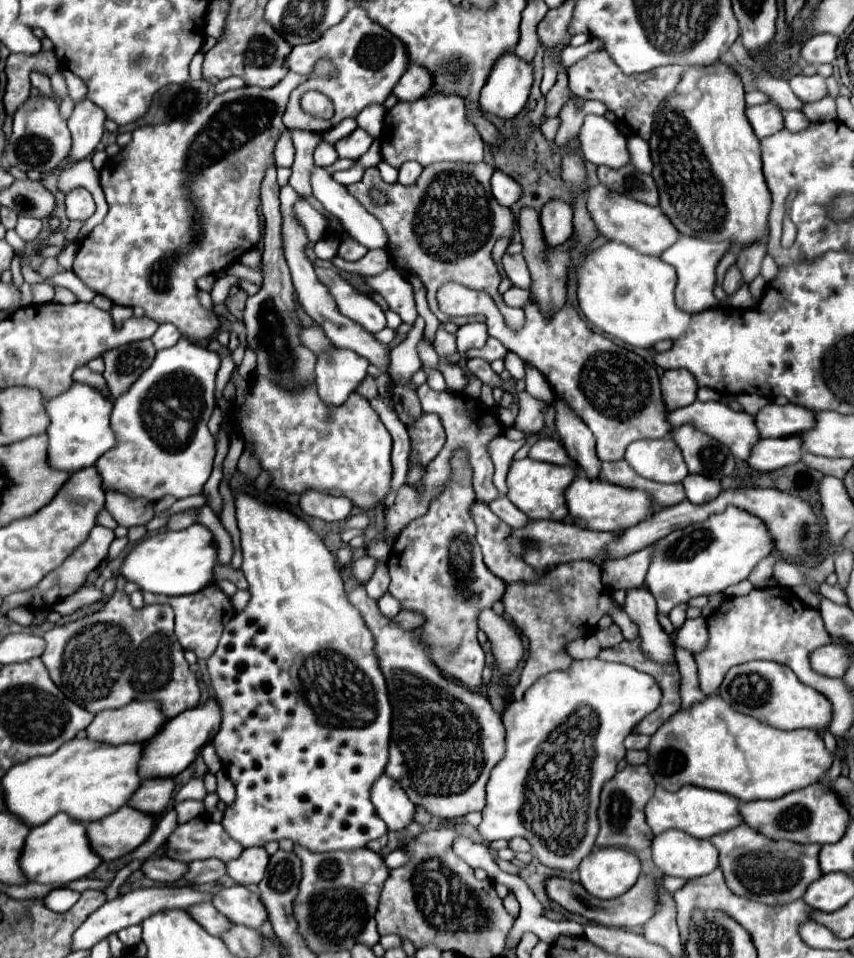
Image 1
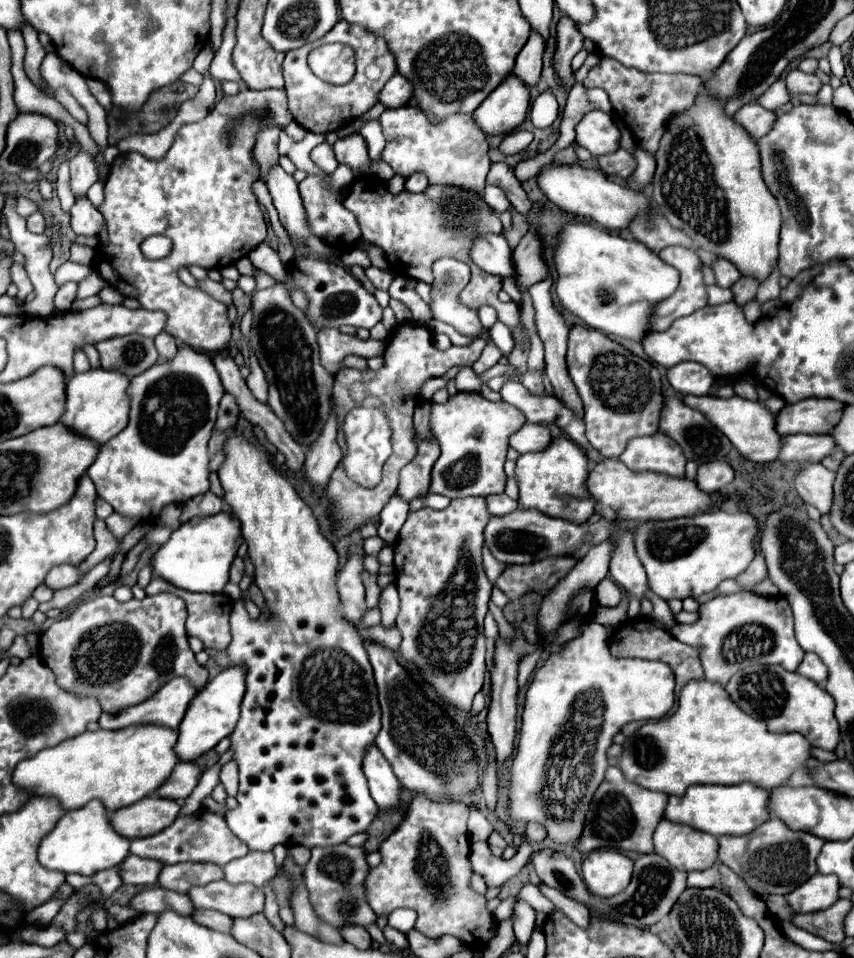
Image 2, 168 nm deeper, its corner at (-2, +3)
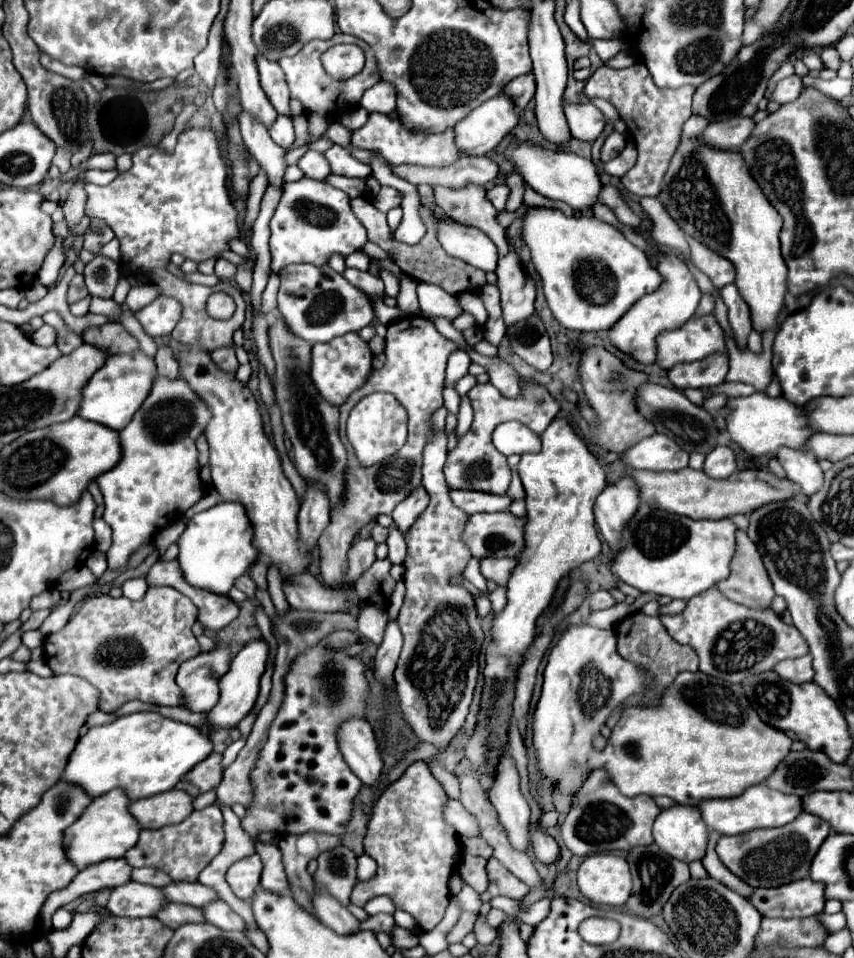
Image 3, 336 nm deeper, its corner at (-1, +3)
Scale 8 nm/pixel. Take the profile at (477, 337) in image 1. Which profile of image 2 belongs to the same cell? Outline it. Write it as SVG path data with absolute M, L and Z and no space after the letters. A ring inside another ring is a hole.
M438 259L432 265L432 315L434 319L452 325L458 333L466 337L482 337L484 327L480 325L478 313L458 303L458 293L470 281L470 267L456 259Z

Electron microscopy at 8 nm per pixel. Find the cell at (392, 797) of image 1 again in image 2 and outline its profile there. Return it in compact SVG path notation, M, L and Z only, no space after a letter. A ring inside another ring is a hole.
M372 745L364 757L364 775L370 785L370 795L380 811L394 811L400 805L402 785L376 745Z

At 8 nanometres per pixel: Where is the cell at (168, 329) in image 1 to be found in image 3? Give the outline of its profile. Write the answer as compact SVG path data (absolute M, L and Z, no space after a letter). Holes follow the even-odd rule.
M161 347L155 355L157 363L157 375L161 377L179 377L179 365L173 357L173 351L169 347Z

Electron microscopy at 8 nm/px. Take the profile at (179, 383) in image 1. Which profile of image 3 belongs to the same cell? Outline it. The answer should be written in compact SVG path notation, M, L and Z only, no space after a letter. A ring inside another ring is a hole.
M155 377L149 397L141 405L141 409L135 413L133 421L121 431L123 457L121 457L119 465L95 479L105 497L103 519L113 529L113 545L107 551L109 571L125 569L135 551L139 551L143 545L151 543L151 539L155 537L157 531L161 531L167 523L175 521L175 517L181 517L189 507L193 507L205 495L203 483L199 479L195 439L203 433L203 427L209 421L209 417L211 417L211 413L209 413L207 405L191 391L191 387L183 379Z

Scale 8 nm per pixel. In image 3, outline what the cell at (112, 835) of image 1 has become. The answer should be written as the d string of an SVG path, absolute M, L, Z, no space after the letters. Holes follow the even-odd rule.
M171 789L167 793L159 793L155 797L131 803L131 813L147 829L175 825L183 821L183 817L187 817L187 813L191 811L193 811L193 797L179 789Z

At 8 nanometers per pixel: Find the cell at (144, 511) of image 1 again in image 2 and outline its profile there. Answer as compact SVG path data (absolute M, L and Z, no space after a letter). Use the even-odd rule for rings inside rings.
M112 513L106 519L106 525L118 539L122 539L136 525L136 521L128 521L128 517L120 517L120 513Z

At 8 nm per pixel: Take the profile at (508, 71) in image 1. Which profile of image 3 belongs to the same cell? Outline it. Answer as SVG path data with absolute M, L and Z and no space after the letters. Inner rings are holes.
M501 93L499 97L493 97L491 101L485 101L481 107L473 109L463 121L459 121L459 125L453 127L453 131L455 131L455 145L465 155L483 157L483 155L493 151L501 143L501 139L517 125L517 121L519 121L517 107L511 105L511 99L503 97L503 93Z

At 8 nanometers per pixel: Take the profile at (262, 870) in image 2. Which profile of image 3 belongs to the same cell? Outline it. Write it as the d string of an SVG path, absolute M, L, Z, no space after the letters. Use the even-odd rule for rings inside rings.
M257 853L251 857L245 857L229 867L227 883L239 899L249 899L255 893L255 889L259 887L261 869L263 869L263 863Z

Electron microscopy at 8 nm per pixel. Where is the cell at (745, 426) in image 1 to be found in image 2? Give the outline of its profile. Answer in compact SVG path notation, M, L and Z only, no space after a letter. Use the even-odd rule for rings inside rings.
M692 395L682 399L688 407L694 407L704 415L708 415L708 421L712 421L712 425L716 425L716 429L720 429L732 441L738 453L744 455L746 459L756 463L768 463L776 459L776 453L780 451L780 435L774 429L774 415L760 401L750 401L742 397L722 399L722 397L710 397L710 395L704 395L704 397Z

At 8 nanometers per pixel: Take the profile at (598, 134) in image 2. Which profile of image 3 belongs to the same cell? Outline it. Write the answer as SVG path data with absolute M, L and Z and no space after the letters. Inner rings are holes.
M567 103L565 115L575 139L595 141L605 129L603 113L593 103Z

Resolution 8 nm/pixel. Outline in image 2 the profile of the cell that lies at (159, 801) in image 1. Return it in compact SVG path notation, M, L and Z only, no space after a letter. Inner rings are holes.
M176 763L172 777L156 791L156 795L166 799L188 797L192 789L198 785L200 775L202 775L202 769L196 763Z

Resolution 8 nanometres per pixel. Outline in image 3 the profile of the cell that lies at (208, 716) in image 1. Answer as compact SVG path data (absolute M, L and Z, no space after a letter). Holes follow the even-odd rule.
M253 639L249 641L231 661L231 671L221 679L221 697L219 703L207 713L209 723L215 729L225 729L225 727L235 727L255 705L257 695L259 695L259 681L261 675L265 673L267 667L267 657L269 657L269 645L263 639Z

